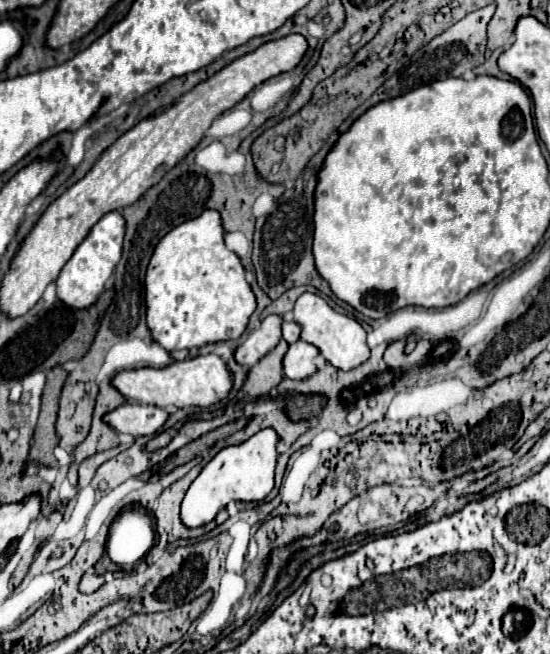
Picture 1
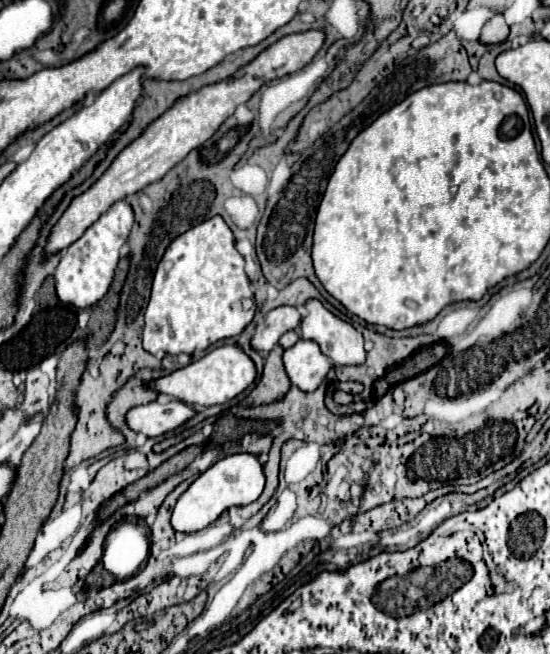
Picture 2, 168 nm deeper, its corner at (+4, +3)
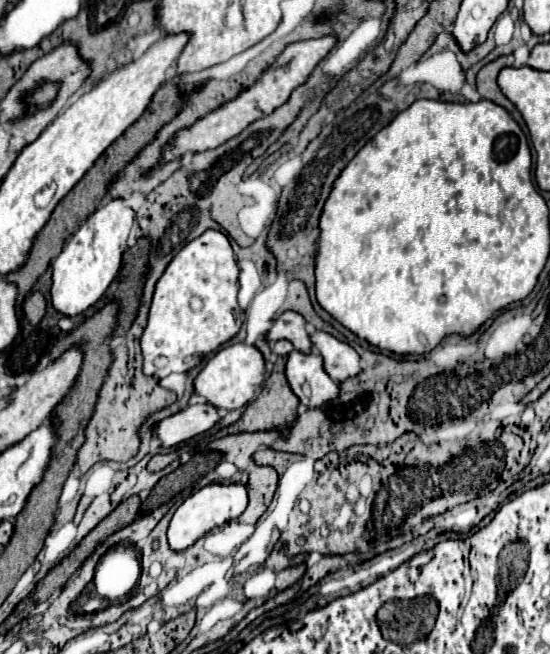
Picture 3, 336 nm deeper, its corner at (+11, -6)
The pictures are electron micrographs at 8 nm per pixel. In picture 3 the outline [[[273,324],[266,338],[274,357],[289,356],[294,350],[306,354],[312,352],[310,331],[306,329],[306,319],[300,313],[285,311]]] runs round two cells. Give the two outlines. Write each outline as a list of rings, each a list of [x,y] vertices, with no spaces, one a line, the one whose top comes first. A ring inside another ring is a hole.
[[[285,311],[278,315],[273,324],[266,335],[267,342],[286,339],[292,343],[295,351],[306,354],[312,352],[310,331],[306,329],[306,319],[300,313]]]
[[[280,339],[279,341],[273,341],[271,344],[271,351],[274,354],[274,357],[277,356],[289,356],[289,353],[292,353],[294,351],[294,346],[292,346],[292,343],[290,341],[287,341],[286,339]]]

